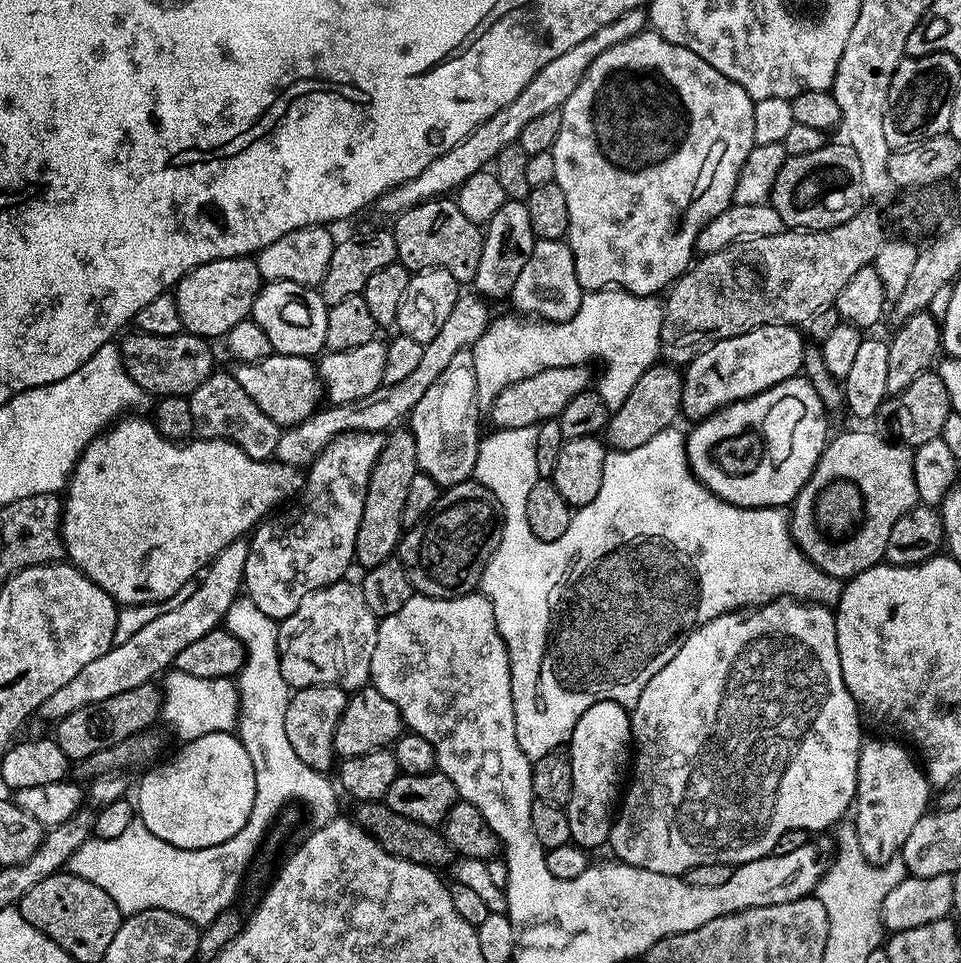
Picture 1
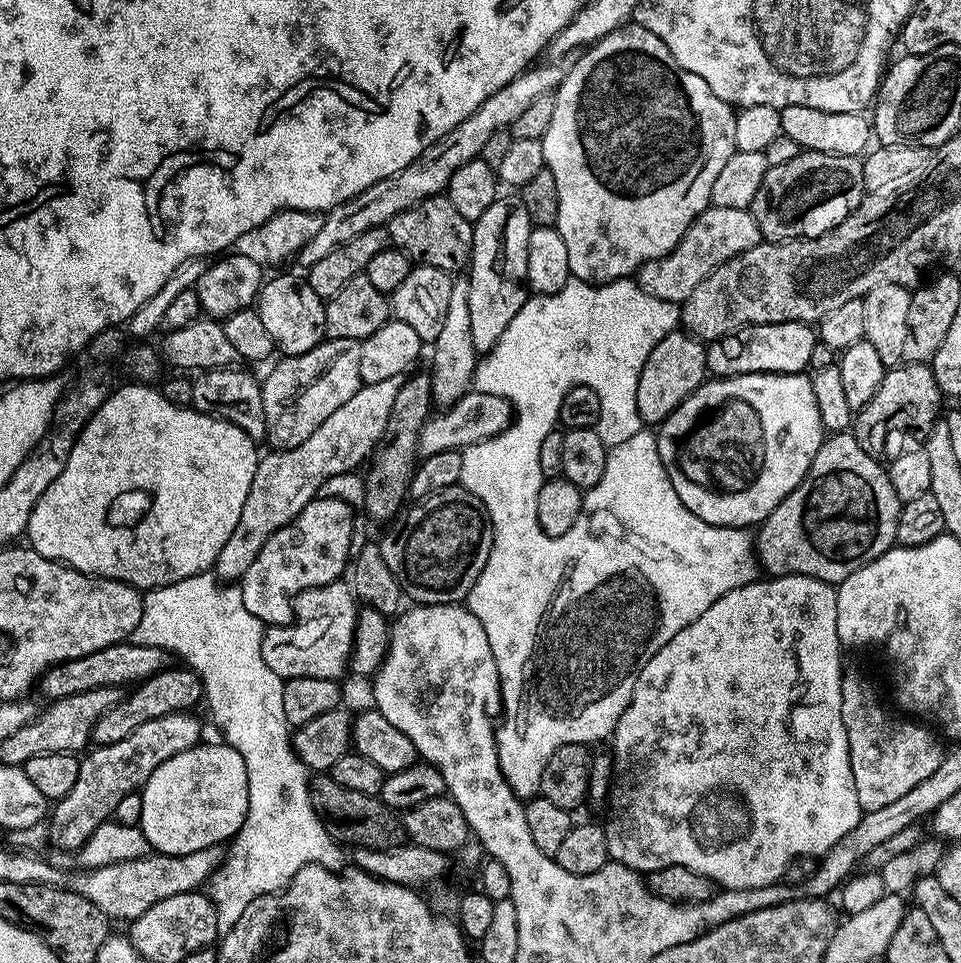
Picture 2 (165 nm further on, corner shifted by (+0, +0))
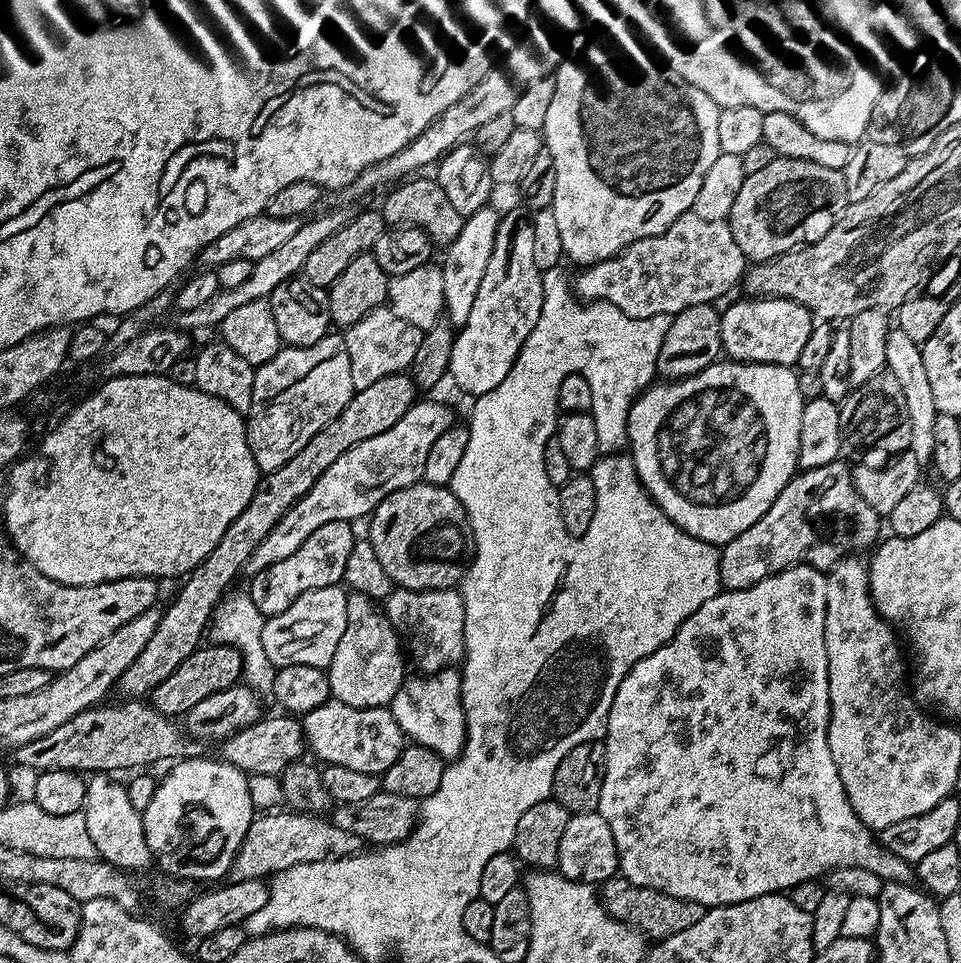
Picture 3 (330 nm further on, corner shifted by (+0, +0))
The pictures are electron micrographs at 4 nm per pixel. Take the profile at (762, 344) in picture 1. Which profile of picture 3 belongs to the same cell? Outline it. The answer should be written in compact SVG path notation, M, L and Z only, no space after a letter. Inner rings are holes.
M766 296L736 300L720 313L720 347L723 355L732 362L745 364L783 364L792 366L810 338L814 323L812 313L793 300Z

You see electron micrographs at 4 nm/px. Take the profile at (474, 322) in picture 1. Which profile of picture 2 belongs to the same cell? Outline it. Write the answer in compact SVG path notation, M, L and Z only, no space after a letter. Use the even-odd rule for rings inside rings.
M401 377L386 378L386 382L361 383L358 394L346 402L346 406L334 410L306 442L293 448L268 450L256 462L254 482L250 482L250 494L242 505L242 515L234 534L222 546L214 565L214 572L221 581L236 582L250 570L258 550L266 546L270 534L282 530L302 509L317 499L320 487L327 480L356 468L371 457L375 447L384 439L384 427L388 425L390 410L394 410L394 398L400 389Z

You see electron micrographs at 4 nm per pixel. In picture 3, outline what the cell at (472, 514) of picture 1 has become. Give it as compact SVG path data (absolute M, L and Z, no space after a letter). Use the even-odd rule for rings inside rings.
M423 482L406 486L387 496L372 511L367 524L366 539L374 546L382 570L386 570L395 587L406 590L457 587L458 573L470 560L470 529L466 510L451 487Z

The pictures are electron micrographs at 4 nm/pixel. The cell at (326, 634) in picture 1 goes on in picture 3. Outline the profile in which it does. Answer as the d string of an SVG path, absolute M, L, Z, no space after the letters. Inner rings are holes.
M331 584L325 588L310 590L306 594L302 594L290 607L282 610L282 614L267 617L260 637L262 638L262 650L266 650L266 658L271 662L273 669L295 664L327 669L346 627L347 596L348 592L340 584Z

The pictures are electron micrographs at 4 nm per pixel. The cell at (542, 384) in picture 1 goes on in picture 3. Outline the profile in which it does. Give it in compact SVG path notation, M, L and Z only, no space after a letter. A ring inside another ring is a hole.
M420 398L410 406L410 410L406 410L406 414L402 414L402 418L398 418L398 422L394 422L394 426L390 426L390 430L382 430L382 434L374 434L374 438L366 438L366 442L350 446L350 450L346 450L346 454L341 454L326 469L326 474L322 474L322 478L318 478L318 482L310 486L308 493L293 508L286 510L286 514L276 523L274 530L270 530L266 538L262 538L262 546L258 546L254 554L250 554L247 571L255 574L266 570L274 562L280 562L282 558L290 558L290 554L294 554L294 550L298 550L298 546L302 546L302 542L306 542L306 538L310 538L310 534L318 530L318 526L326 526L326 522L343 520L357 522L356 520L362 519L363 521L371 517L372 511L390 494L411 484L421 483L426 466L426 454L430 446L434 446L436 439L441 434L446 434L446 430L452 428L453 423L454 417L446 405L439 404L436 400Z

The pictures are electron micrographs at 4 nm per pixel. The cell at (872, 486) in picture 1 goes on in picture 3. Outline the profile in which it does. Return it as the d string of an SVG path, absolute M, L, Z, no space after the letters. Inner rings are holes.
M837 458L826 466L797 471L782 494L774 498L770 510L766 510L766 514L762 514L762 518L758 518L758 522L754 522L750 530L742 530L738 538L719 549L721 589L733 592L749 588L796 564L808 564L812 568L827 570L837 560L859 553L859 548L871 549L877 543L876 535L880 532L880 524L882 528L881 513L875 512L858 494L853 469L848 469L842 461L843 459Z

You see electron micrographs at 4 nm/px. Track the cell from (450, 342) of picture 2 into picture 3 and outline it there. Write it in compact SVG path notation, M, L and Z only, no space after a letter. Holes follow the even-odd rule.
M489 206L474 210L474 214L464 217L464 225L458 238L447 245L448 252L442 259L442 283L444 288L444 316L453 329L459 330L470 318L470 309L474 307L474 298L478 286L486 275L486 266L490 262L490 250L494 250L494 234L498 234L501 213Z

